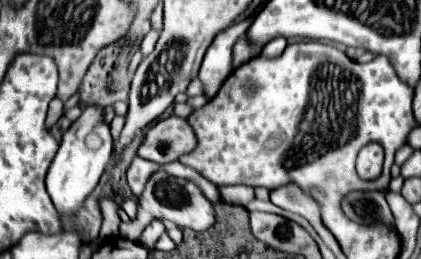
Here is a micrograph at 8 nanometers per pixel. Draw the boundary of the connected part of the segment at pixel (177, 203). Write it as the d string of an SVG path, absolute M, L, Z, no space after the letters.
M156 172L148 184L146 190L140 196L140 206L138 206L138 216L134 222L122 224L120 226L120 234L130 238L130 240L138 240L140 232L144 230L144 226L150 220L156 218L166 218L174 224L178 224L180 228L190 228L194 232L204 232L206 228L212 228L216 216L214 216L214 206L212 202L204 196L204 192L192 182L192 180L182 180L182 178L174 178L166 172Z

